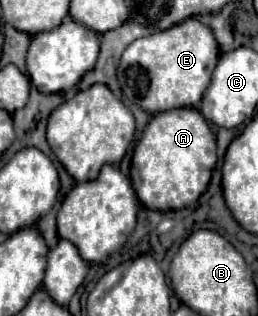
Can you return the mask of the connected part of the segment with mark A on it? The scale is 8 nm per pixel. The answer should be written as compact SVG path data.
M190 107L158 113L146 125L132 157L130 179L142 205L154 211L184 209L200 199L216 165L216 139L204 117Z

